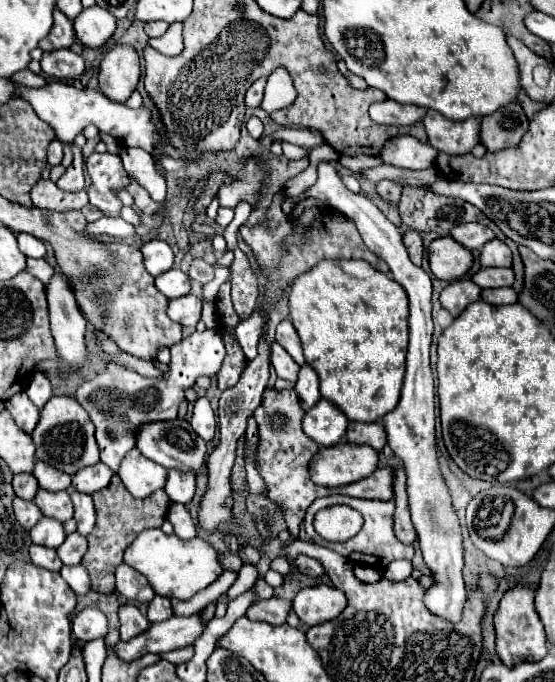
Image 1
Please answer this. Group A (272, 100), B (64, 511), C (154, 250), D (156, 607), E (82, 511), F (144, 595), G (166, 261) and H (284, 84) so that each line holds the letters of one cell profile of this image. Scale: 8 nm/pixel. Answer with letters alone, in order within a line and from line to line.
A H
B
C G
D
E
F

